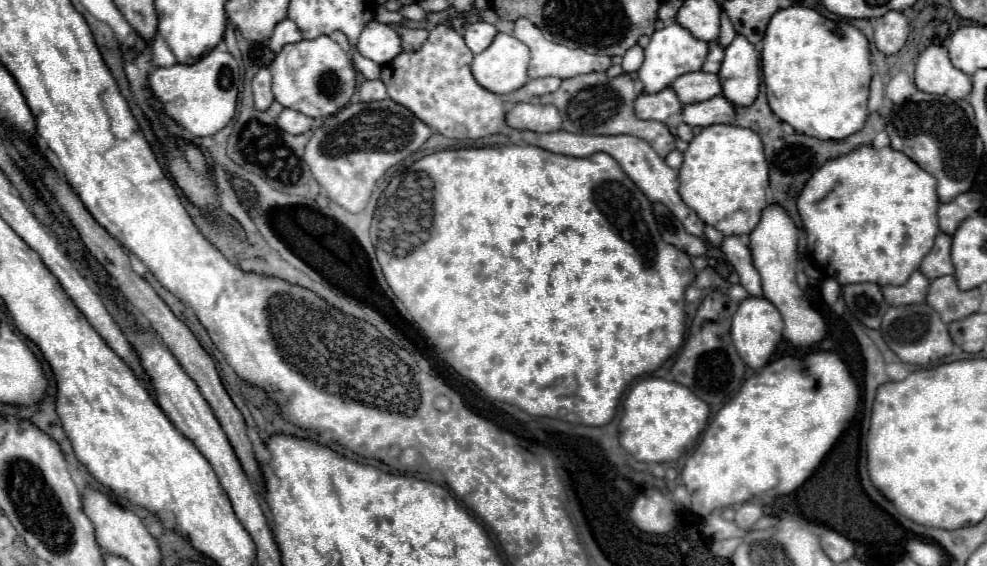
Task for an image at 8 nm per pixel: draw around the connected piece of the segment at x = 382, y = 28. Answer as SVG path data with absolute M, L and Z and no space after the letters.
M376 20L366 24L356 48L364 58L370 58L382 66L392 62L402 52L400 36L388 24L380 24Z

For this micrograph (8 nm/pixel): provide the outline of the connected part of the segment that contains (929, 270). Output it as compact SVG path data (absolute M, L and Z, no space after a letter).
M948 234L936 236L934 248L928 252L928 256L920 264L920 272L926 274L928 280L954 274L954 266L950 260L950 244L952 244L952 238Z

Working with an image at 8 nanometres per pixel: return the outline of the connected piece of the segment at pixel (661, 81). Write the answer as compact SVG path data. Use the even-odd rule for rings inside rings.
M678 22L668 24L662 30L656 30L650 36L650 44L644 48L644 62L638 70L638 78L644 84L644 90L648 94L660 92L664 88L668 88L678 76L688 74L688 72L696 72L702 68L704 60L708 54L708 44L702 40L696 40L686 28L682 28Z

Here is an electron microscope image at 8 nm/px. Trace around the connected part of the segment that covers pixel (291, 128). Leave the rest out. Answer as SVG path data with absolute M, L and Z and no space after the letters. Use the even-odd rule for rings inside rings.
M284 108L278 116L278 126L282 130L286 130L288 134L304 134L308 132L312 126L310 126L310 118L296 112L296 110L290 110L290 108Z

